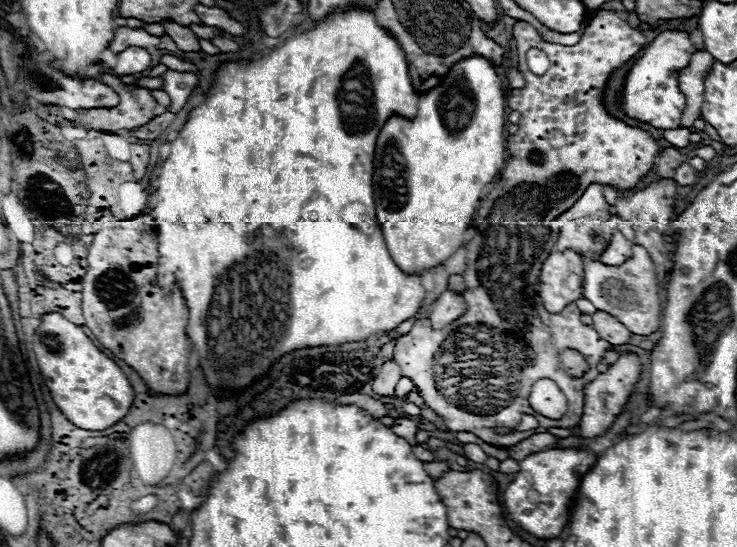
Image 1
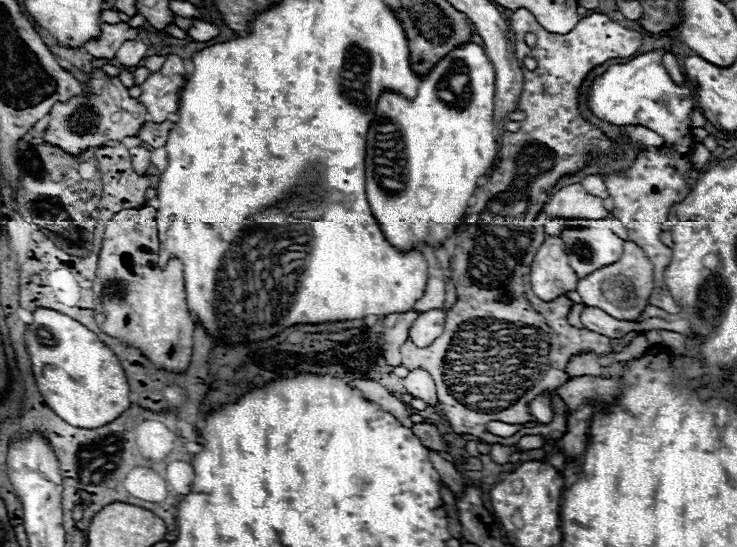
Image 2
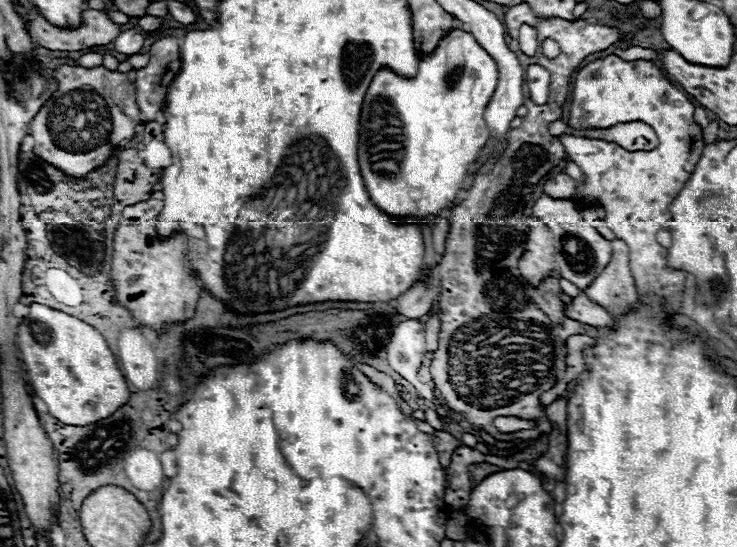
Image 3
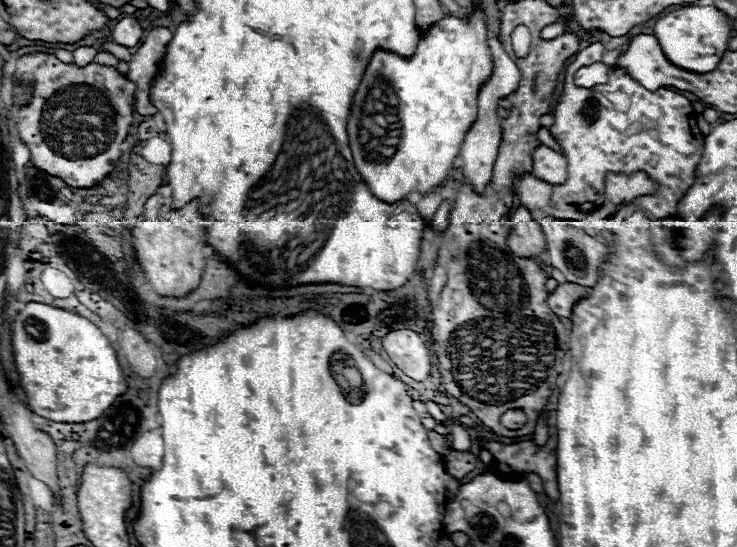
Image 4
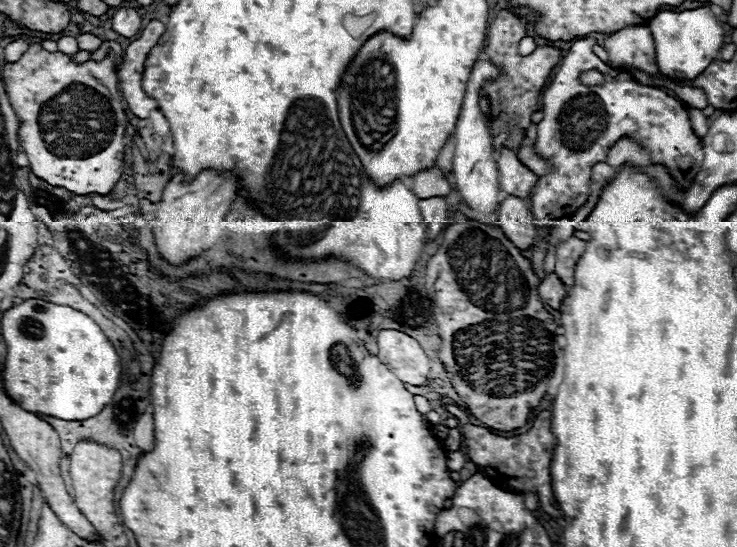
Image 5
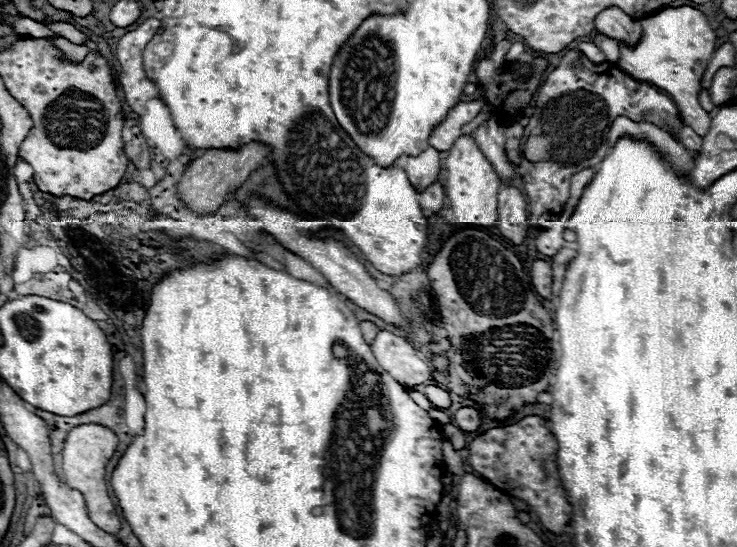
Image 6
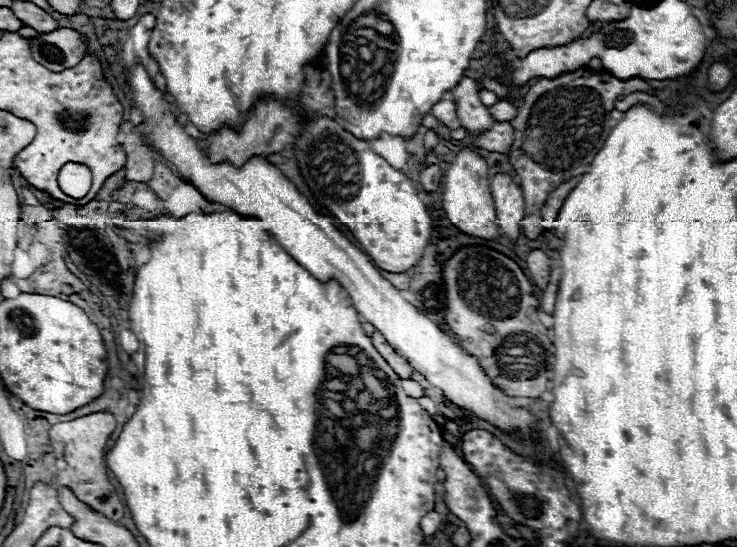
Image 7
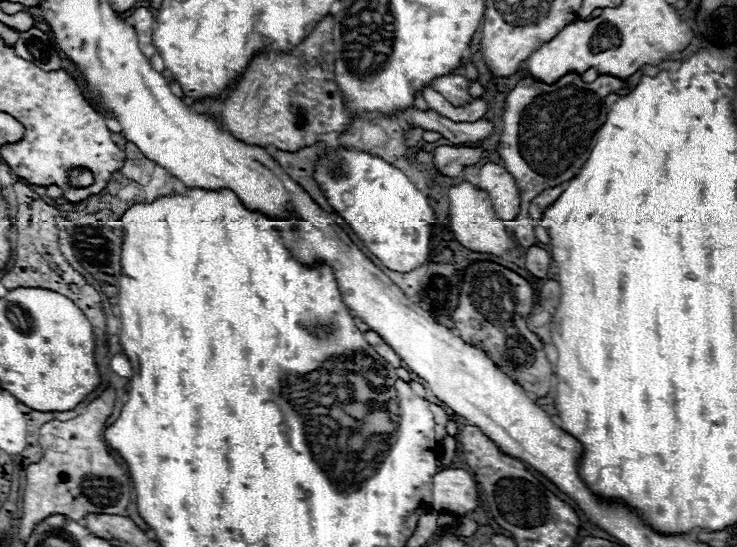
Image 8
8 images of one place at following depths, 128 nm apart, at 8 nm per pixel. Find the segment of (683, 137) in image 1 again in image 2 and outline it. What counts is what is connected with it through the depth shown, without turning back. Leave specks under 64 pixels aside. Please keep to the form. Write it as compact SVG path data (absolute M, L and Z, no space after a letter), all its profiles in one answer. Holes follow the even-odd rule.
M636 126L630 134L628 134L630 142L636 142L636 144L644 144L644 146L662 146L664 144L664 138L656 132L652 132L650 128L644 128L644 126Z

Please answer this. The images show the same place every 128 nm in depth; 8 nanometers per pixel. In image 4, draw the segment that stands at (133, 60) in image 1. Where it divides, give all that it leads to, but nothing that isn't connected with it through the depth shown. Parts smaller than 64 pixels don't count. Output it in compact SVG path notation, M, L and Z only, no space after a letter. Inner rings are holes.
M120 18L112 30L112 40L120 46L134 48L142 40L142 26L136 18Z

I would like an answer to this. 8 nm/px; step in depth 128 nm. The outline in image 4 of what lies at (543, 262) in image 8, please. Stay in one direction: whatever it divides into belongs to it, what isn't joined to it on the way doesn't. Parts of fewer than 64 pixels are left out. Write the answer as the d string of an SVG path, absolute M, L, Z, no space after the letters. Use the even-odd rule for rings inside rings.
M566 282L566 284L560 284L550 296L548 296L548 306L552 308L554 314L562 316L562 318L572 318L572 308L574 304L584 298L588 294L588 288L584 286L578 286L578 284L572 284L572 282Z

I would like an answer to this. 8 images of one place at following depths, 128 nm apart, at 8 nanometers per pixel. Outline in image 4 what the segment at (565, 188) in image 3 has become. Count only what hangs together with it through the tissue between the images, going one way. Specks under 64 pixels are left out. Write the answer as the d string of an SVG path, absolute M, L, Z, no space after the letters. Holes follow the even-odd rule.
M540 146L534 150L534 170L532 174L538 180L544 180L548 184L564 184L566 174L566 160L562 154L550 150L548 146Z

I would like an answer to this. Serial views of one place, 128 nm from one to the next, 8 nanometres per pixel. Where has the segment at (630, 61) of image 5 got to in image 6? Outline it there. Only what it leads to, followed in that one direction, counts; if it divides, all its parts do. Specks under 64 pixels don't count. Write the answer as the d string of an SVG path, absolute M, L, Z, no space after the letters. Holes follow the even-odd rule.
M604 10L596 16L594 20L596 30L616 42L626 42L626 44L638 44L642 38L642 26L638 20L628 18L622 10Z

